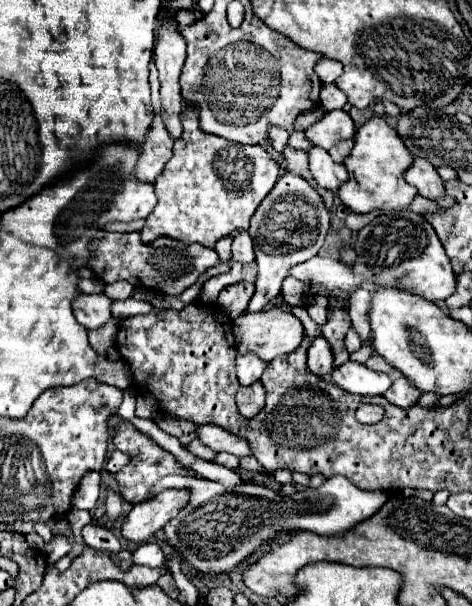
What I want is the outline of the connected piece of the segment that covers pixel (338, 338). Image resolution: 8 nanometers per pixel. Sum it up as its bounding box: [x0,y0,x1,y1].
[321,290,351,366]

